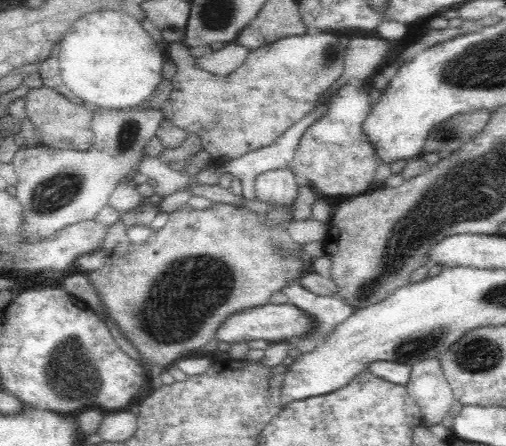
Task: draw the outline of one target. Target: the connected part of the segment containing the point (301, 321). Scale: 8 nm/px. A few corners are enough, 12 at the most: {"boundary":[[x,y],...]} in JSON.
{"boundary":[[291,303],[246,308],[216,330],[218,342],[281,343],[316,320]]}

